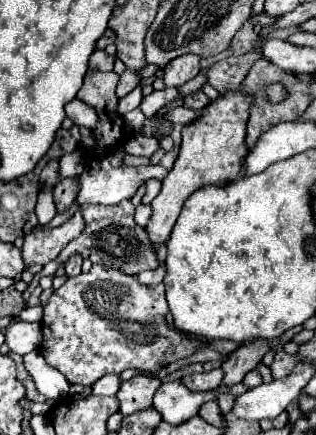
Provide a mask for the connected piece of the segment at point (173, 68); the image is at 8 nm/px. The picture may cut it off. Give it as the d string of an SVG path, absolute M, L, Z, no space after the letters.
M183 55L179 59L173 59L163 69L165 87L181 87L183 83L191 81L193 77L197 77L197 73L201 71L199 59L201 59L199 55Z

